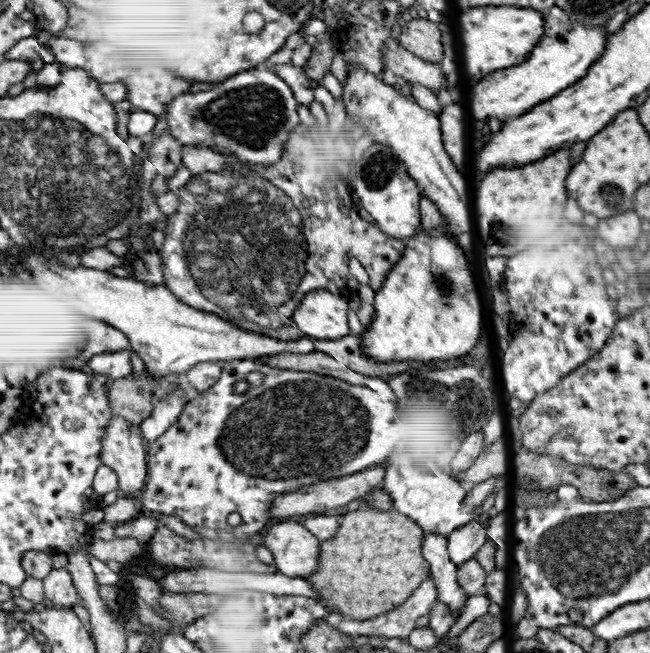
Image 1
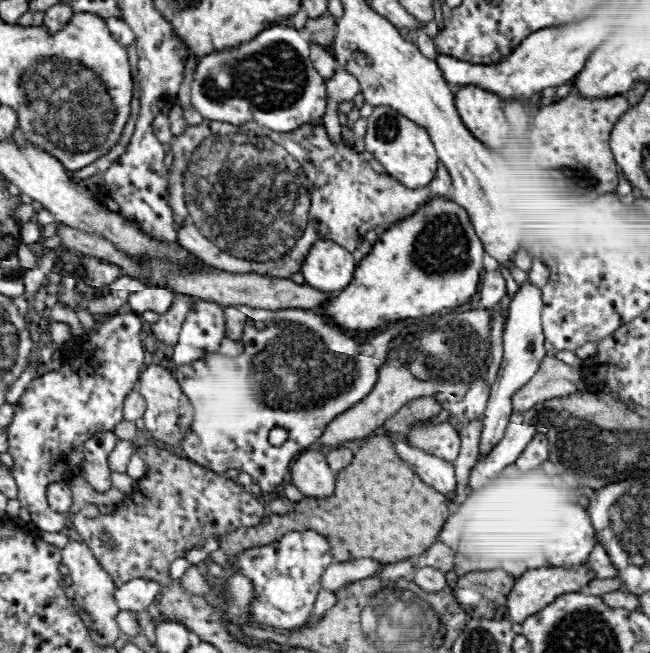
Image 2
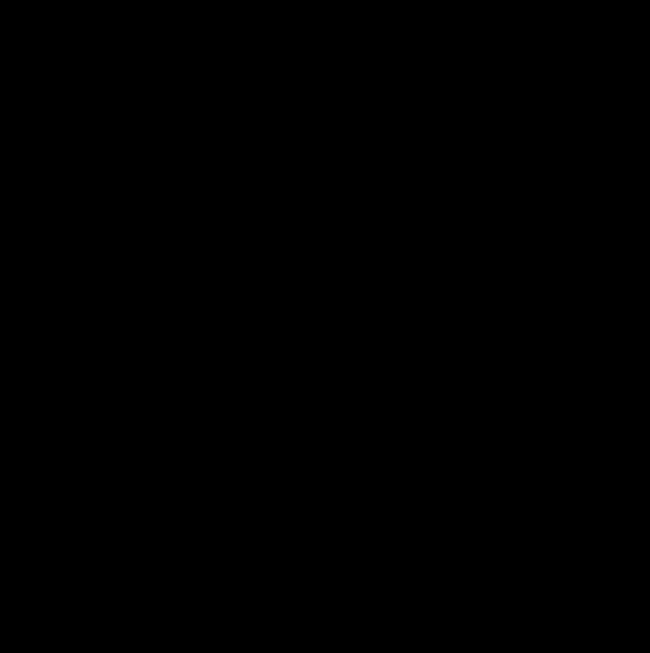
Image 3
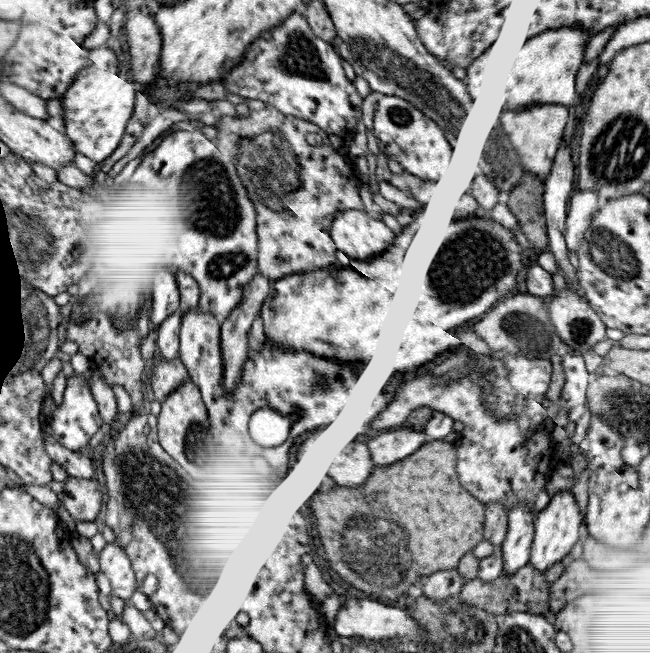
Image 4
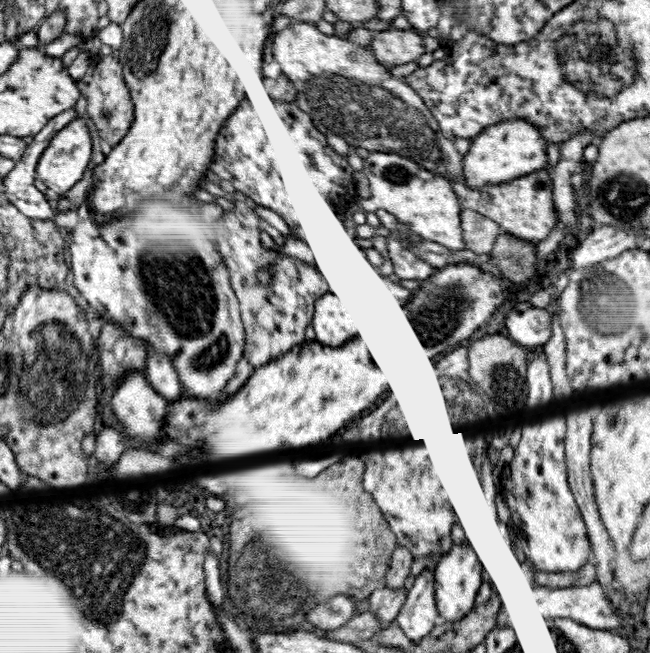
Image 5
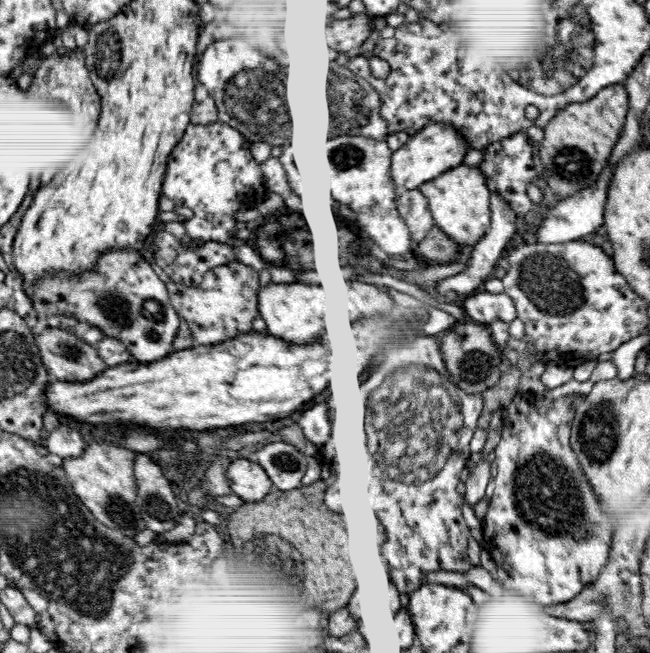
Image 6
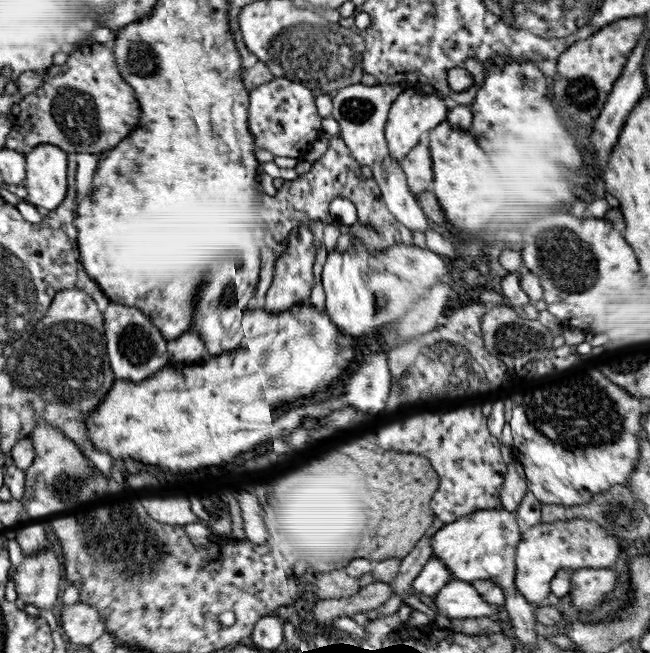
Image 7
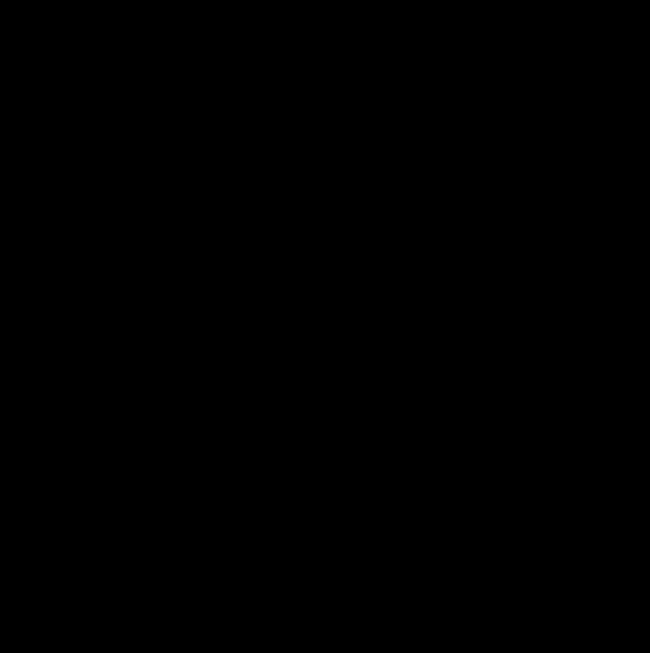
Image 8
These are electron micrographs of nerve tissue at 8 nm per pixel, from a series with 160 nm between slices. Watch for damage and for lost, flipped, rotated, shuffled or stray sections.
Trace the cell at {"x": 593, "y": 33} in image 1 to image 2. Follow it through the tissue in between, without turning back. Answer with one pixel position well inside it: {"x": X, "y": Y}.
{"x": 547, "y": 58}

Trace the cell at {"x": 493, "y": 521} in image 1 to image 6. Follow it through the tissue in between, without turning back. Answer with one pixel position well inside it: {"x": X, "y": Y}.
{"x": 442, "y": 616}

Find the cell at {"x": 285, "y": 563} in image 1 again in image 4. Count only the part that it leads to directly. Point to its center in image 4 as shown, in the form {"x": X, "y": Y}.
{"x": 348, "y": 467}

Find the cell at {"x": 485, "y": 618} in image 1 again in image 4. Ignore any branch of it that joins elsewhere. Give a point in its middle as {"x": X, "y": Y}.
{"x": 526, "y": 590}

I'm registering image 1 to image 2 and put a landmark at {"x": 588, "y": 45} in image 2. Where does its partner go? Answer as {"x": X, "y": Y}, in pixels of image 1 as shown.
{"x": 545, "y": 94}

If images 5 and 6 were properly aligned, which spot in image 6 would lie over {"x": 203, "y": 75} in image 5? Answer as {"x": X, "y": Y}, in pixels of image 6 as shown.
{"x": 156, "y": 85}

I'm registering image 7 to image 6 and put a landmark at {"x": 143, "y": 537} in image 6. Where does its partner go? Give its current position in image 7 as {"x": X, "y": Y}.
{"x": 196, "y": 516}

